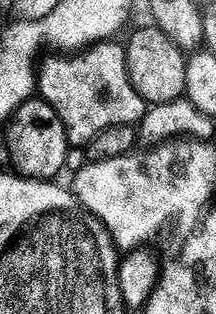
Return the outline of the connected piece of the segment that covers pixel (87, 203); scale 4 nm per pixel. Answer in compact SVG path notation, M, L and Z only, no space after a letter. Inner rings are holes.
M135 154L118 155L104 159L102 163L88 162L87 167L76 173L73 186L75 198L92 216L95 214L107 226L116 245L124 247L123 251L127 253L142 248L142 243L150 239L160 238L164 232L159 223L163 223L163 219L175 211L175 195L171 195L167 187L163 187L163 191L159 191L159 187L151 187L151 179L143 175L143 155Z

